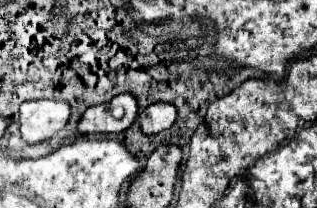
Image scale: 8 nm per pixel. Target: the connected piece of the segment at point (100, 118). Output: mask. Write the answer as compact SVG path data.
M118 94L110 104L90 106L78 122L80 134L110 134L126 130L138 112L136 98L132 94Z

